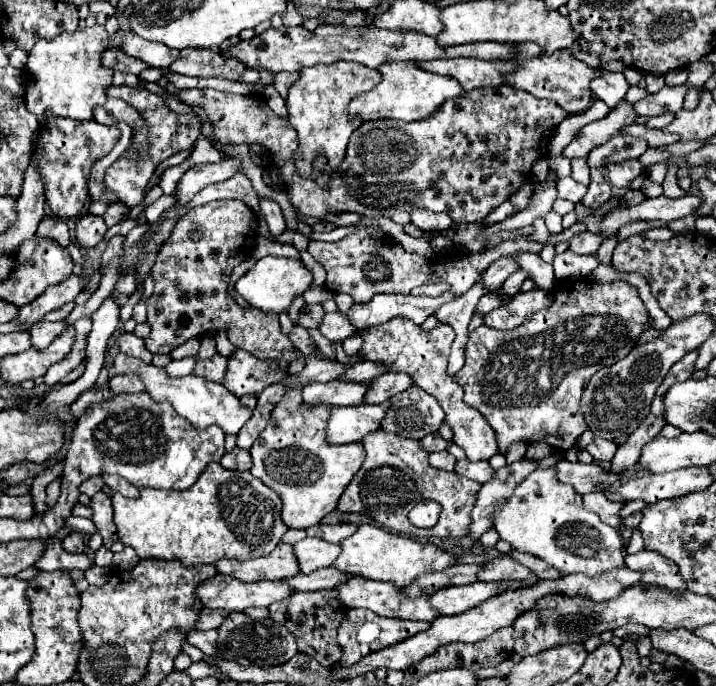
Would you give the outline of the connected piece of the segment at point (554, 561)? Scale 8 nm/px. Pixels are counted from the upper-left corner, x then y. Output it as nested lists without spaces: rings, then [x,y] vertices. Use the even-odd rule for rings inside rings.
[[[554,466],[536,468],[514,490],[512,498],[496,510],[494,528],[502,540],[510,542],[514,550],[534,554],[554,568],[562,570],[562,574],[582,572],[596,576],[604,570],[624,566],[618,532],[584,508],[582,496],[570,484],[558,480]]]

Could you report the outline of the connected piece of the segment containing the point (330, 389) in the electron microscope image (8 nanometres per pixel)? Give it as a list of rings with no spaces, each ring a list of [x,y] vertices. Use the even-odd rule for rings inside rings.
[[[312,382],[304,386],[302,396],[304,404],[332,404],[332,406],[356,406],[364,404],[364,394],[368,392],[370,382]]]

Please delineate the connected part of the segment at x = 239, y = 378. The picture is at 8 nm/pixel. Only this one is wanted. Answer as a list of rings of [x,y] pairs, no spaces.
[[[234,350],[234,354],[228,358],[224,386],[238,398],[258,398],[264,388],[280,384],[288,376],[288,372],[280,370],[276,360],[258,360],[246,350]]]

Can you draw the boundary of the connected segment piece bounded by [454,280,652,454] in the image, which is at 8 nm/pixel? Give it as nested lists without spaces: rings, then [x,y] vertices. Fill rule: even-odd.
[[[572,280],[556,290],[554,304],[548,310],[532,314],[514,330],[476,328],[466,346],[466,364],[456,372],[454,380],[464,390],[464,402],[476,408],[496,432],[500,452],[504,454],[514,442],[548,442],[554,450],[570,450],[580,434],[588,428],[580,410],[580,398],[588,380],[604,366],[612,366],[626,358],[636,346],[642,332],[652,328],[638,290],[628,282],[600,284],[592,280]]]

